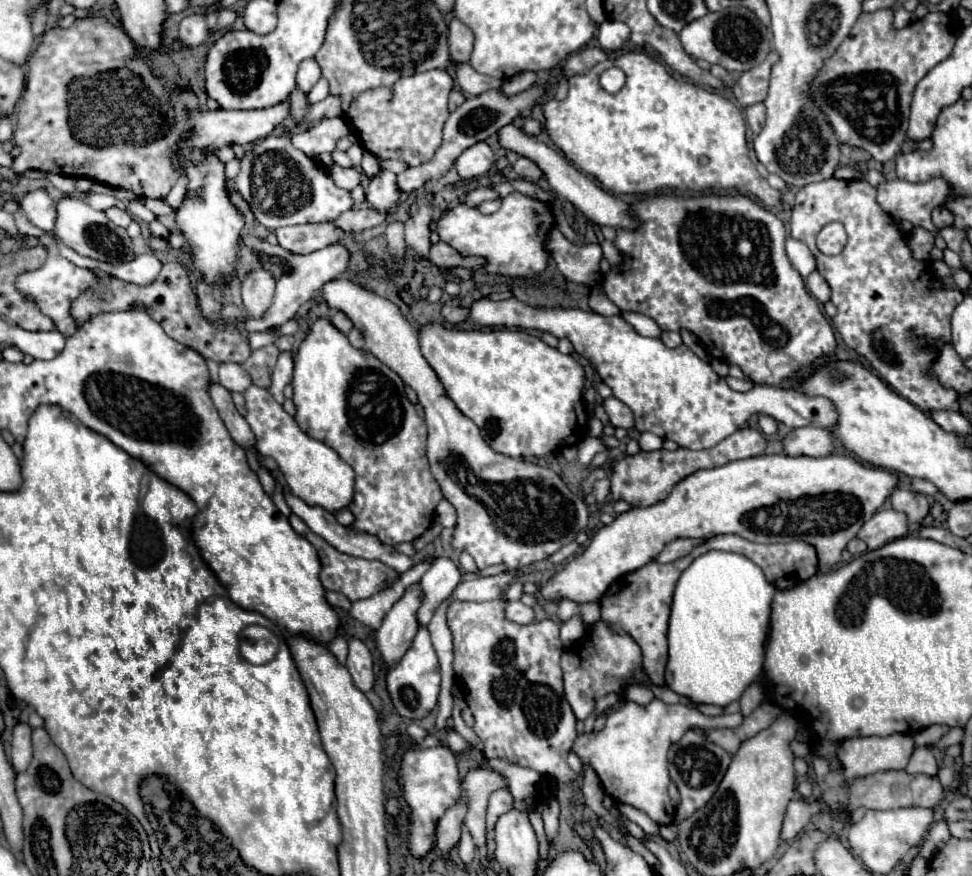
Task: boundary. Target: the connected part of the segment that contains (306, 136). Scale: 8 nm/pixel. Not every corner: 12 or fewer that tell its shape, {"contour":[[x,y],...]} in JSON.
{"contour":[[342,117],[322,119],[312,129],[292,135],[308,157],[332,153],[346,137]]}

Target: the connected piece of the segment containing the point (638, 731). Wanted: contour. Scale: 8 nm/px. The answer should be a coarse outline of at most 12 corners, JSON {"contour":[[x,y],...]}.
{"contour":[[622,701],[572,751],[618,803],[674,821],[666,755],[688,729],[738,727],[688,705]]}

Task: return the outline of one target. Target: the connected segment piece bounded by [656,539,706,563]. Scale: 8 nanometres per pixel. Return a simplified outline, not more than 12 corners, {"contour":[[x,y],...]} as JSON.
{"contour":[[674,539],[656,557],[658,563],[670,563],[686,557],[706,539]]}

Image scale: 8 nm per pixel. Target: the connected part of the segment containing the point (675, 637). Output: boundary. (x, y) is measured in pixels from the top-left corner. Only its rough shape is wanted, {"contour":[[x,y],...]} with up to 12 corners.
{"contour":[[708,551],[678,579],[666,687],[726,707],[758,679],[774,585]]}

